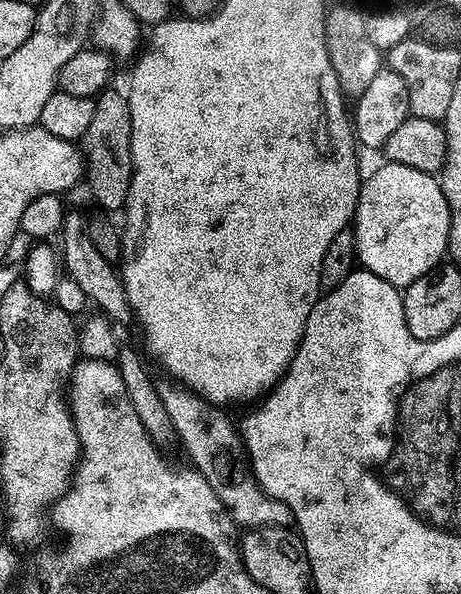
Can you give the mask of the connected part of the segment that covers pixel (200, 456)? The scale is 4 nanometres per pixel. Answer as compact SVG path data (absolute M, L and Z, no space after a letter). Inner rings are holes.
M171 380L163 381L156 382L158 396L162 396L162 404L166 404L166 412L170 416L170 422L174 424L179 443L184 444L185 452L192 457L191 465L208 481L210 488L214 488L218 500L222 500L237 527L291 527L294 522L292 509L282 500L267 494L260 486L260 481L253 474L249 459L246 457L241 431L238 426L236 430L235 424L224 415L227 413L179 383Z

